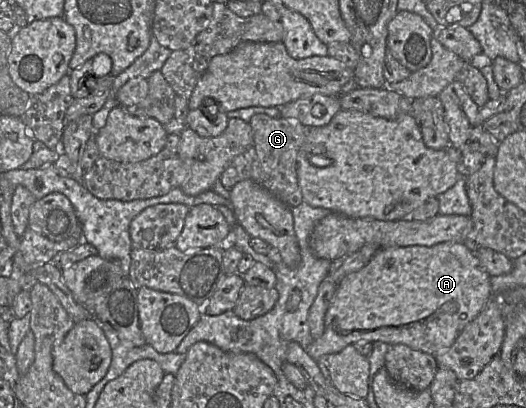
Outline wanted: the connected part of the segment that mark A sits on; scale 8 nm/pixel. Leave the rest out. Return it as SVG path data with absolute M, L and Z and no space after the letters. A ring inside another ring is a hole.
M442 242L433 246L411 245L381 248L364 267L345 276L339 282L325 315L324 333L321 337L312 341L306 349L306 352L318 362L319 360L325 360L329 354L338 353L346 346L352 345L358 341L382 341L389 345L404 344L411 348L431 353L435 356L448 349L454 343L464 327L480 313L489 298L493 295L490 278L491 276L481 268L475 252L464 242Z

